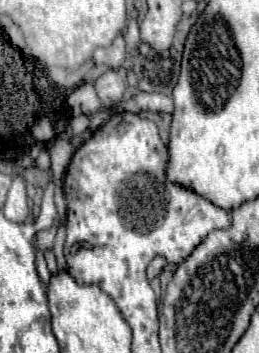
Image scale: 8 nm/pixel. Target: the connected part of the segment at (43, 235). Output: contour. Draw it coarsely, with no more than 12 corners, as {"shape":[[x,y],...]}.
{"shape":[[40,230],[36,240],[38,250],[50,250],[56,230]]}

